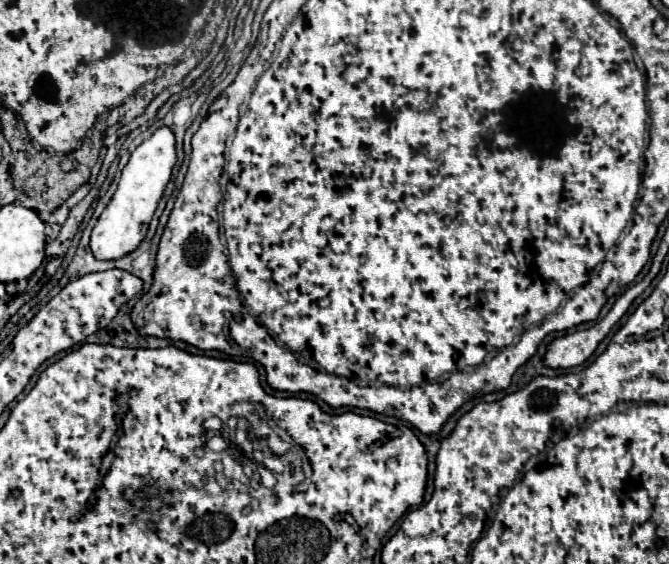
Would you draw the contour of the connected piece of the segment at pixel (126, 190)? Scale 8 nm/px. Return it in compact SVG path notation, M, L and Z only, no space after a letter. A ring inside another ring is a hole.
M164 125L156 129L148 141L142 141L142 145L136 147L136 151L130 155L128 165L122 169L118 189L112 195L104 213L100 215L96 227L92 229L90 247L96 259L120 259L140 245L140 241L146 237L148 223L156 211L164 187L170 181L174 165L176 165L174 133L170 131L170 127Z

